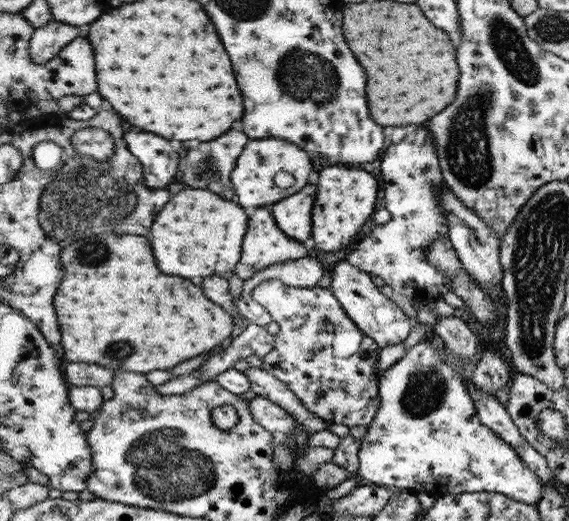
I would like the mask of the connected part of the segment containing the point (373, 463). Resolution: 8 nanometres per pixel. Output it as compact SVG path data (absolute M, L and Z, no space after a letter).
M419 341L379 377L381 405L377 417L367 427L359 449L357 476L369 484L395 486L412 492L427 501L449 494L493 492L517 499L518 502L538 504L545 493L539 477L519 458L518 451L499 438L478 417L471 392L463 382L465 372L460 356L446 347L440 349L435 341Z

